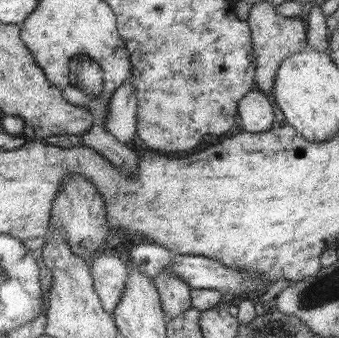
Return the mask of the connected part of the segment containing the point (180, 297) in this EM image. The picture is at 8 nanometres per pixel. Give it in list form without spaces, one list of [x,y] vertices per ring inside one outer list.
[[[162,271],[152,280],[158,291],[166,319],[173,319],[191,310],[190,287],[176,275]]]

